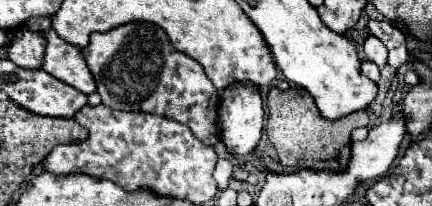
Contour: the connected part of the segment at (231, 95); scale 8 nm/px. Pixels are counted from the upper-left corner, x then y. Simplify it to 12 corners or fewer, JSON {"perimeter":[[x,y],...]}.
{"perimeter":[[237,82],[219,100],[219,138],[231,154],[257,146],[263,100]]}

